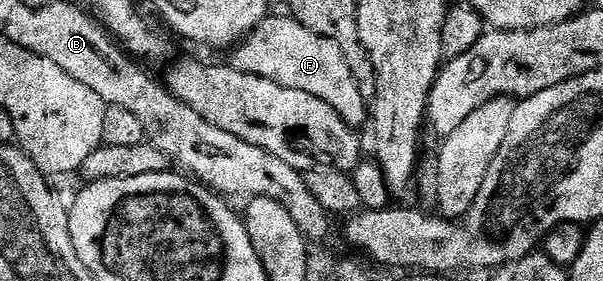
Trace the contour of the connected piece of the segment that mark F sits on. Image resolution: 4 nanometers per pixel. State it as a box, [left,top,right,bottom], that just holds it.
[230,18,370,129]

